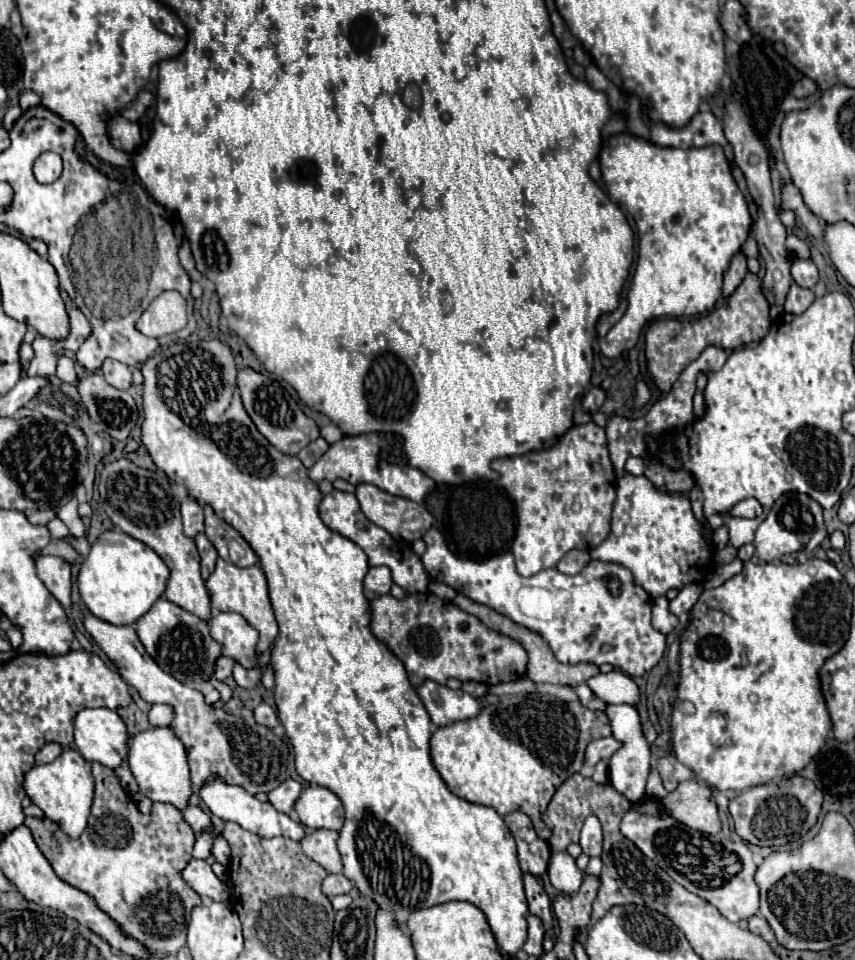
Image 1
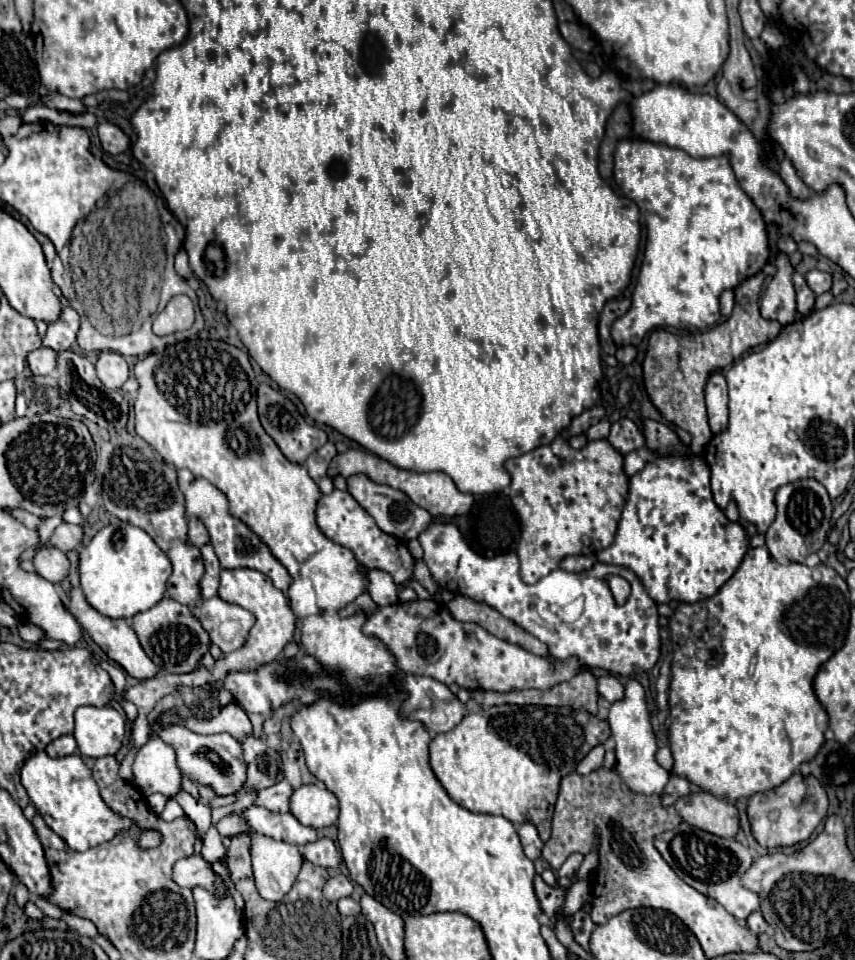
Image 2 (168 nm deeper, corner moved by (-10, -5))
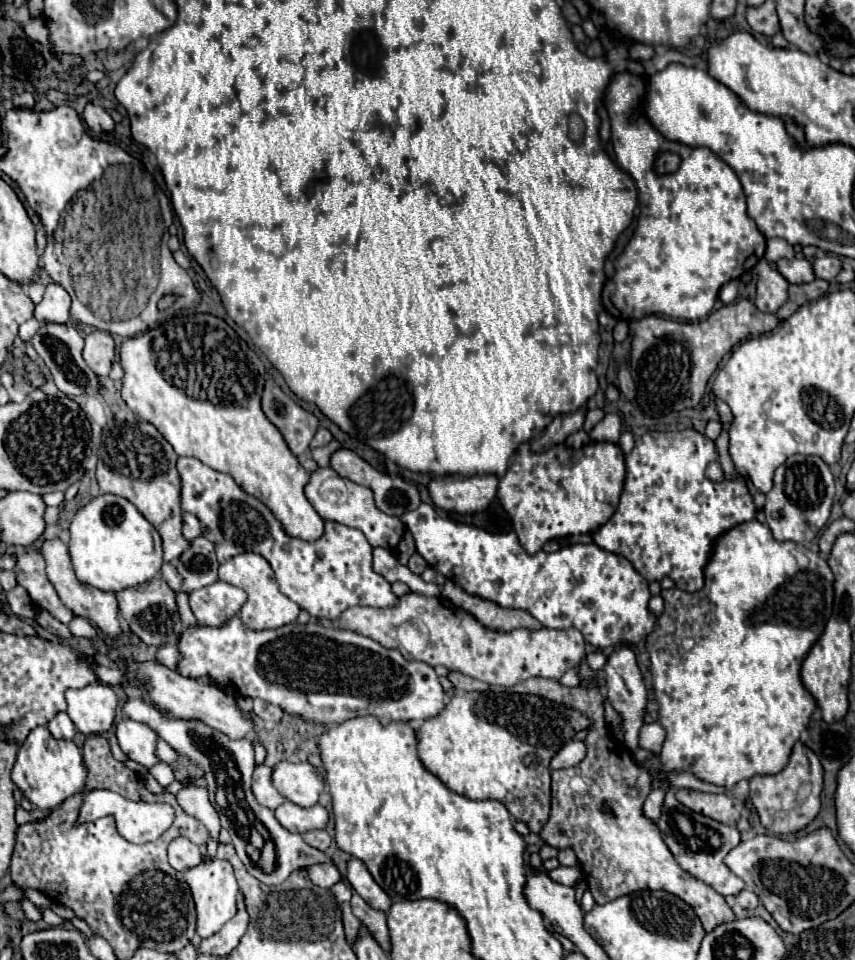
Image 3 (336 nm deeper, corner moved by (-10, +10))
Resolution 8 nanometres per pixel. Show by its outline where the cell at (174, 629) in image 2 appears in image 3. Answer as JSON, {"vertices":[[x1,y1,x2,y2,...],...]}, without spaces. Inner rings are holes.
{"vertices":[[155,577,139,587,129,587,121,589,117,593,117,603,119,603,119,613,121,617,129,623,129,629,147,645,173,645,179,639,179,633,183,631,183,623,177,613,175,605,175,593,173,589,165,583,163,577]]}

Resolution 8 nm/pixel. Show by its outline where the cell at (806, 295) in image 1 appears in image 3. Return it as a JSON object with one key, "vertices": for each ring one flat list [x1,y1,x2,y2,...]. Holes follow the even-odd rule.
{"vertices":[[779,259,777,269,789,283,809,283,815,279,813,267,807,259]]}

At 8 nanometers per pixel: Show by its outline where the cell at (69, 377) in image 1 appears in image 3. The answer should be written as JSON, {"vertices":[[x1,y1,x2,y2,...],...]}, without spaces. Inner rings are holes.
{"vertices":[[29,319,29,321,25,321,25,323,19,327,19,337,21,337,23,341,29,341,29,339,37,333,37,329,39,329,39,321]]}

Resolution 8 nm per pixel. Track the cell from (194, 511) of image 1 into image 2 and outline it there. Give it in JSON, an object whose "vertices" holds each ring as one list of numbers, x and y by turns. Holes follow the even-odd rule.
{"vertices":[[189,516,189,544,199,548,207,542,209,542,209,532,207,532,203,520,197,516]]}

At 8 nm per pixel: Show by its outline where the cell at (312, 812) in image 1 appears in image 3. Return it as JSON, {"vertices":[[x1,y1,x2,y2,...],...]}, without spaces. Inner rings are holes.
{"vertices":[[281,761,273,767,271,781,285,799,301,807,315,805,325,789,323,775,311,763]]}

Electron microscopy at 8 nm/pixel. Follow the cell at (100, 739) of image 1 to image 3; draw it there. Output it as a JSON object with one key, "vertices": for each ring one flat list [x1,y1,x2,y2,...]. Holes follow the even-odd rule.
{"vertices":[[95,681,81,689,67,689,65,701,67,701,67,715,83,735,97,735,111,729,117,711,117,697,109,685,101,685,99,681]]}

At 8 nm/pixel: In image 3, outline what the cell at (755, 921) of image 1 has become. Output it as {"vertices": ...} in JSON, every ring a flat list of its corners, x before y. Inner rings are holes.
{"vertices":[[743,889,741,893,737,893,737,895,735,895,735,899,737,899,737,903,739,903,741,907,745,907,745,909,755,909,755,907,759,905,757,895,755,895,755,893,751,893,749,889]]}

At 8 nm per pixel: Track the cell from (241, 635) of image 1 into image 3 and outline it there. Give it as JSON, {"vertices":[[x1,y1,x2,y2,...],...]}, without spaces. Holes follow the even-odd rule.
{"vertices":[[215,581,189,593,189,605,201,625,219,625,229,621,247,601,247,593,225,581]]}

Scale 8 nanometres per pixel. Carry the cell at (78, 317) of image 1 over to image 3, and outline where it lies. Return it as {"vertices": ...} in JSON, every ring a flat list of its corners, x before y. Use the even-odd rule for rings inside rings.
{"vertices":[[49,283,41,303,35,305,35,313,33,315,35,315,37,321,67,323,69,321,69,307,71,307,69,293,61,285]]}

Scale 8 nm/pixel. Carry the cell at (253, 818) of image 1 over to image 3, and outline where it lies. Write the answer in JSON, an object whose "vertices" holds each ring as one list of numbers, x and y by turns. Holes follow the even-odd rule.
{"vertices":[[285,801,279,809,275,809,275,817,287,831,301,835,311,829,325,829,329,823,329,813,325,807,299,807,291,801]]}

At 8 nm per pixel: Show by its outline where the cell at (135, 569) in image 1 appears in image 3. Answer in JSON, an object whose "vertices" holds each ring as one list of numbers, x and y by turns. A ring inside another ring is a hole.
{"vertices":[[113,493,99,495,77,509,69,525,69,555,79,581,113,593,151,581,163,565,157,529,131,501]]}

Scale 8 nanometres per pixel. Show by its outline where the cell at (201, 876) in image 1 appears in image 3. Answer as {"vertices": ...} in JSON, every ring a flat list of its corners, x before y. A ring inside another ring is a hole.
{"vertices":[[187,837,173,839,169,843,167,855,169,855,169,863,175,871,187,871,187,869,199,865,199,861,203,859,201,849,195,843,191,843]]}

